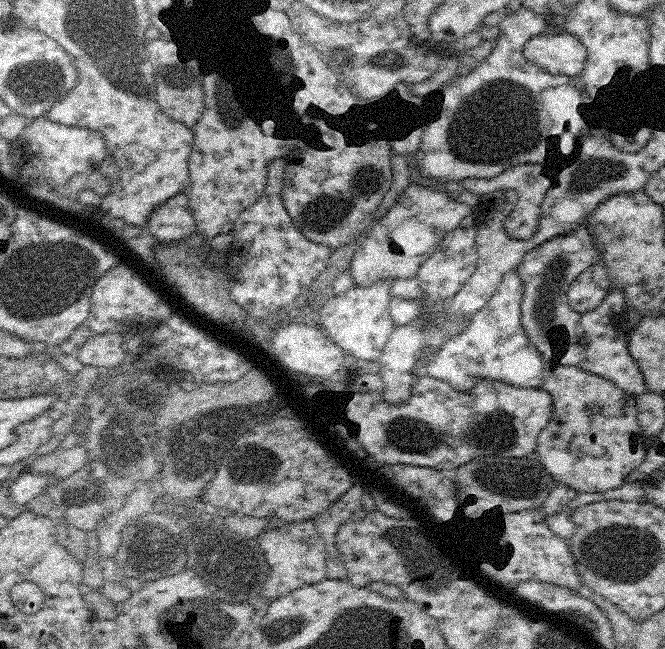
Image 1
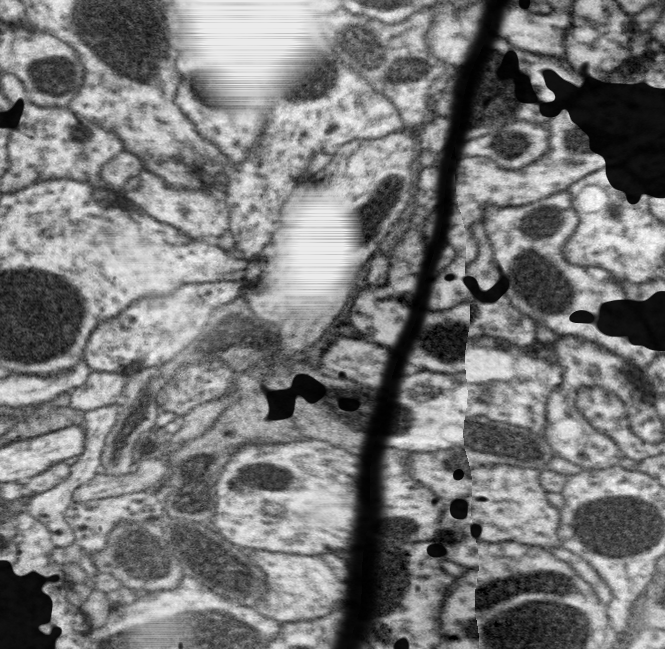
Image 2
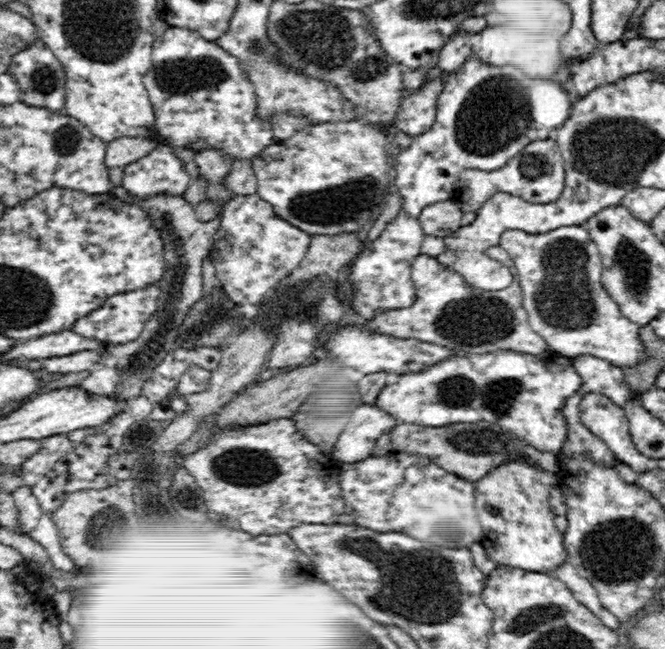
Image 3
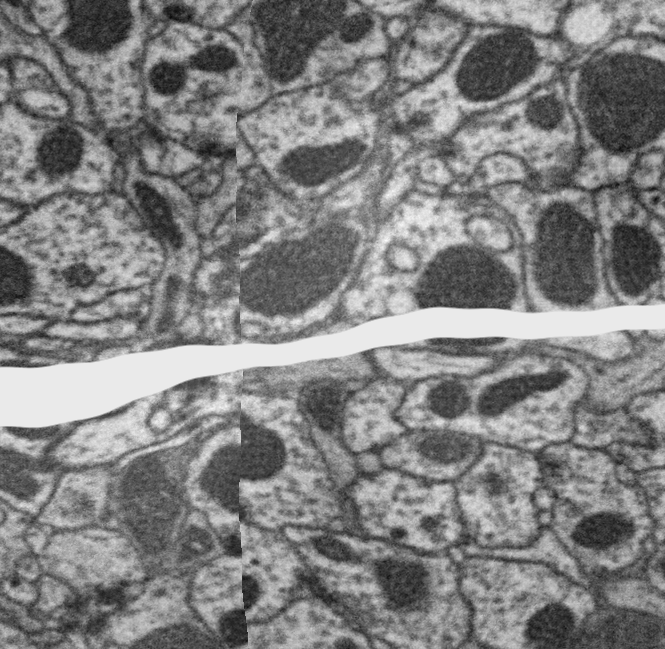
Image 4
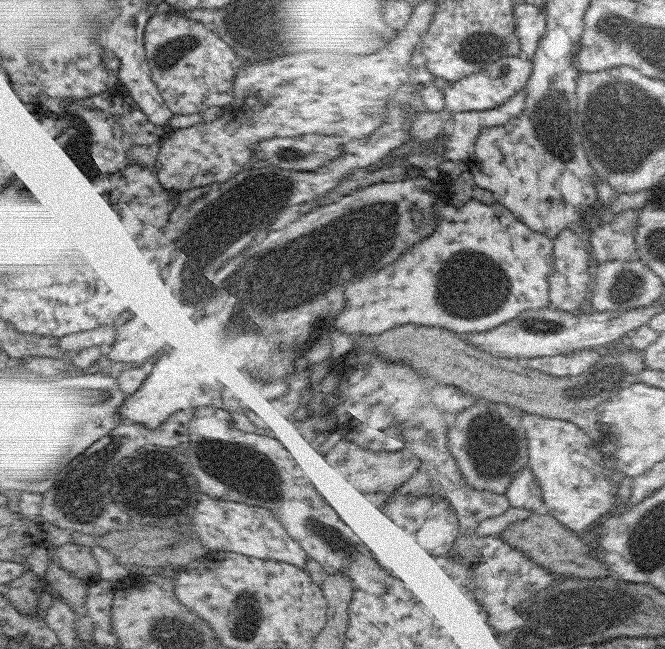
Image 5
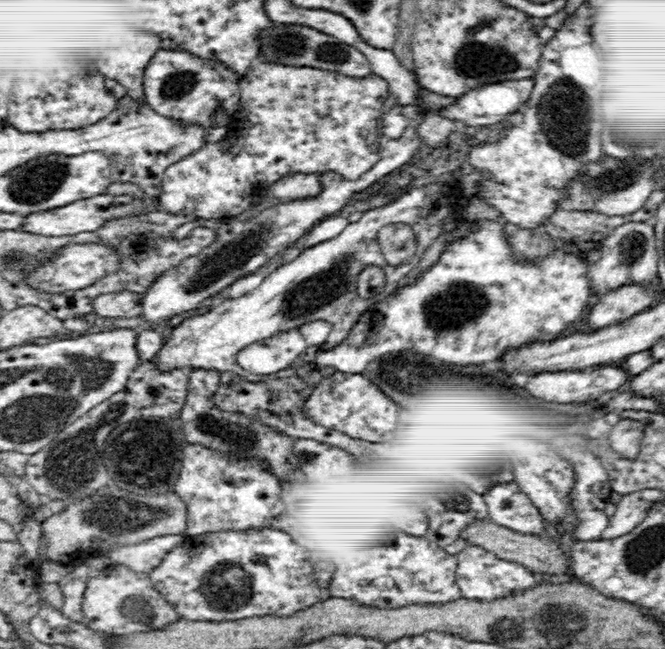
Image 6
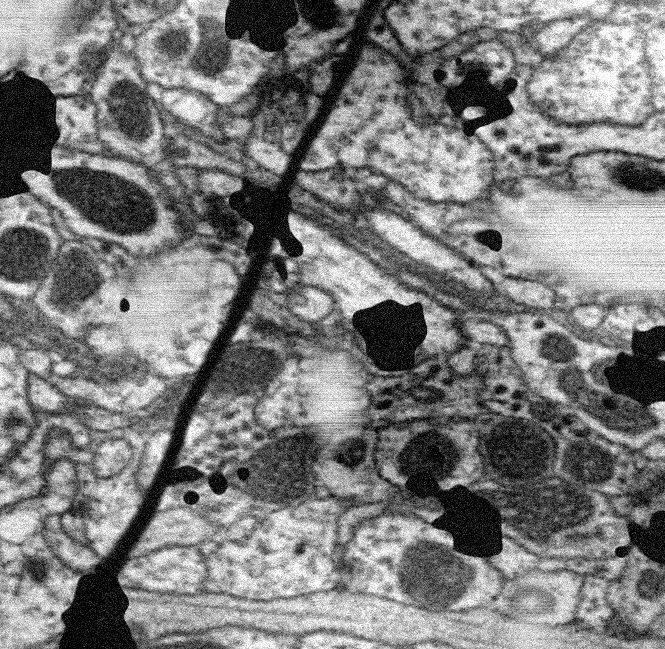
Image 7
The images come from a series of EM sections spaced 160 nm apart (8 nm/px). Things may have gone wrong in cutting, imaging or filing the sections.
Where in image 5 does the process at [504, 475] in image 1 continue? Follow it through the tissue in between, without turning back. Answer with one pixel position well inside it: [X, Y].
[358, 471]

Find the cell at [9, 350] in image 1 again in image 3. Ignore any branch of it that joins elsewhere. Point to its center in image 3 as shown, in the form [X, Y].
[64, 344]

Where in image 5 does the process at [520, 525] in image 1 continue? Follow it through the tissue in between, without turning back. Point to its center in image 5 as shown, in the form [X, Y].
[489, 442]

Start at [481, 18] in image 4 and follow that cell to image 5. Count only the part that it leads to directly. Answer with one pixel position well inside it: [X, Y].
[531, 22]

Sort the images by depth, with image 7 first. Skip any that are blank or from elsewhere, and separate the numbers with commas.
7, 6, 5, 4, 3, 2, 1

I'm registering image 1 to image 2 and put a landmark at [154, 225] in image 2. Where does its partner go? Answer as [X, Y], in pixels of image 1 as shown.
[123, 228]

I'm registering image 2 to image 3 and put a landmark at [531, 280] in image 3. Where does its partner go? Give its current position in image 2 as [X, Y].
[502, 251]

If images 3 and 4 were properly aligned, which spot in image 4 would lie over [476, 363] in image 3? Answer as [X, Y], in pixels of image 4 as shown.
[472, 369]

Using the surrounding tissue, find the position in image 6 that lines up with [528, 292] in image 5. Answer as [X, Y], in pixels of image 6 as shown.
[529, 308]

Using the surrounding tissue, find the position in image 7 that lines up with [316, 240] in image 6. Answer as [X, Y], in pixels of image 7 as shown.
[340, 237]

